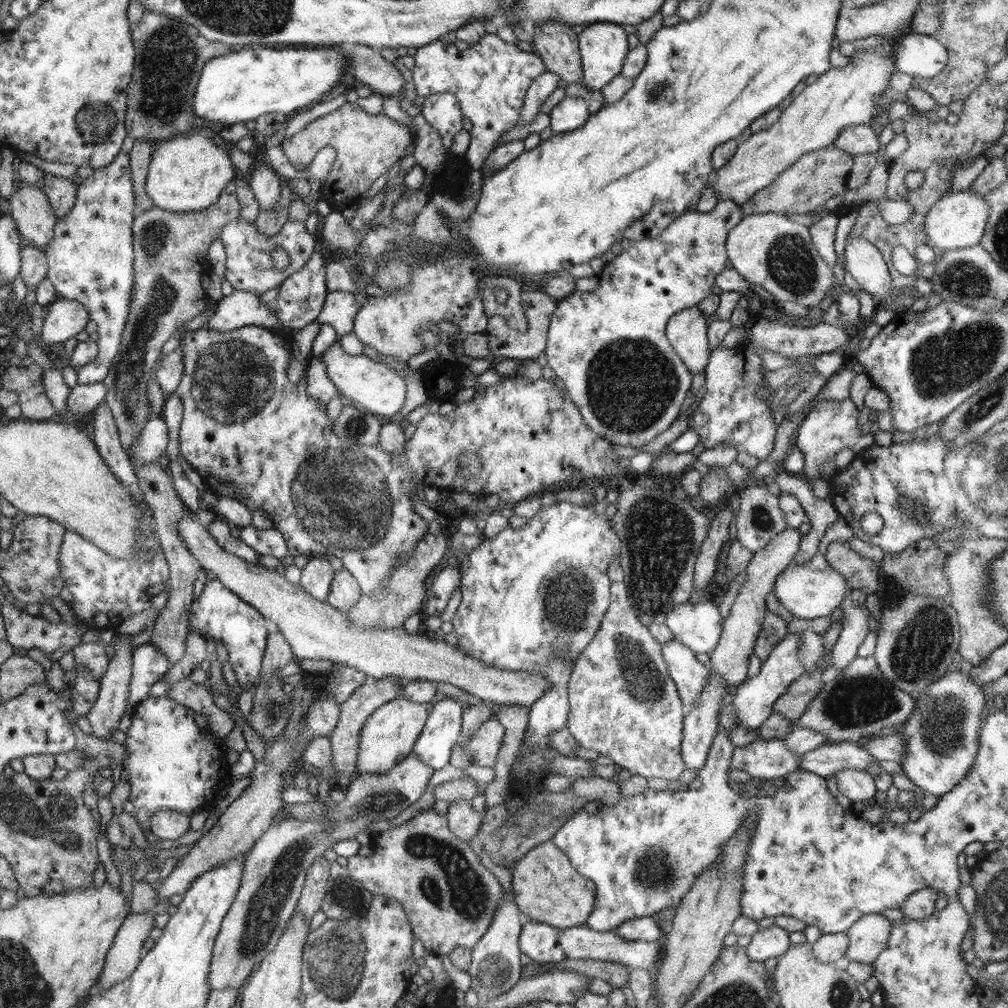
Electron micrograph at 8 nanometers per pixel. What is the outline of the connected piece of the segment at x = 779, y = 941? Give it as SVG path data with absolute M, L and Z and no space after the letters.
M778 926L758 930L752 936L751 942L745 946L747 955L756 961L765 961L767 958L776 958L784 954L791 945L789 933Z

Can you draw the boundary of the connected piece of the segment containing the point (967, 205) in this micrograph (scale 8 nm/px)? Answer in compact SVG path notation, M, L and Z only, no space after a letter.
M970 188L960 192L950 191L928 211L925 220L926 236L934 247L943 252L976 246L986 230L988 215L989 204L982 195Z

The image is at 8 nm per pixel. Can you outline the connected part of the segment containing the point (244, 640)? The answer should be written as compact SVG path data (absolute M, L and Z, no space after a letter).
M210 581L206 587L198 601L191 600L190 631L200 633L207 640L212 636L217 644L223 642L240 686L250 688L254 686L253 682L261 672L261 662L265 654L267 644L265 618L251 604L240 600L236 593L228 590L222 583Z

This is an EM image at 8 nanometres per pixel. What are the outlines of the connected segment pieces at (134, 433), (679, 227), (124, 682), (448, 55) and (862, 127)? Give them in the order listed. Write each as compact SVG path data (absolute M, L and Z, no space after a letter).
M224 192L218 200L204 210L192 212L170 212L156 206L136 214L133 220L133 249L134 249L134 286L133 298L129 308L129 315L121 336L120 348L117 355L112 359L108 375L103 381L108 388L105 404L110 408L122 449L131 457L130 448L134 441L140 437L140 431L146 424L148 415L148 381L153 377L153 370L159 361L158 356L162 352L162 346L169 339L178 326L186 324L195 316L204 311L204 306L211 300L207 296L200 278L203 274L210 272L209 262L206 259L207 250L216 240L220 238L221 230L226 224L240 217L240 203L233 193Z
M719 198L714 209L709 212L688 210L677 219L672 220L656 238L631 241L628 249L624 249L623 252L620 252L612 259L605 260L603 271L597 275L599 283L596 290L592 292L574 290L565 299L557 301L556 310L552 313L551 323L547 332L548 342L544 354L547 358L546 365L554 370L556 377L566 384L565 390L568 392L568 396L570 396L574 405L579 409L588 429L596 432L597 436L603 437L611 444L640 449L670 428L672 423L676 421L686 395L692 386L693 374L684 366L682 359L669 343L665 333L665 326L668 319L674 316L676 312L698 306L711 293L716 276L726 269L727 250L725 242L728 233L742 219L743 212L740 205L728 198Z
M122 639L121 641L116 641L114 649L114 657L109 660L107 671L99 680L98 698L91 710L85 715L93 728L92 735L96 735L105 741L110 741L111 733L118 728L120 719L126 715L124 710L128 700L129 680L132 674L132 651L134 651L134 647L130 646L126 639Z
M485 34L474 45L466 50L458 50L457 44L441 38L418 48L415 56L415 66L412 68L413 80L417 96L427 97L429 94L451 92L456 95L461 105L461 113L472 123L469 147L464 155L466 165L471 171L482 170L489 154L498 146L498 137L506 130L517 126L521 108L529 87L540 73L546 71L544 61L535 53L523 51L513 43L506 43L497 34Z
M867 124L850 125L839 132L833 145L856 156L857 154L876 153L882 150L884 139L880 139Z

